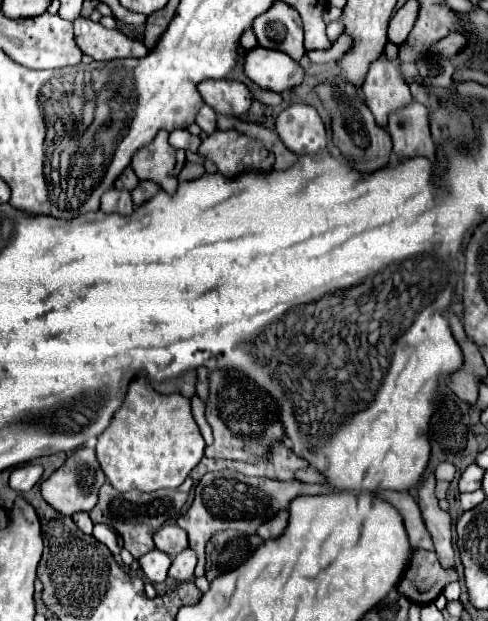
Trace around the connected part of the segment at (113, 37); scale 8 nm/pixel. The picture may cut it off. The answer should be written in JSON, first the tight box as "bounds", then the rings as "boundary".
{"bounds":[75,16,149,60],"boundary":[[[79,16],[75,20],[75,44],[93,60],[117,60],[117,58],[143,58],[149,54],[143,42],[125,36],[121,30],[107,30],[99,22]]]}

